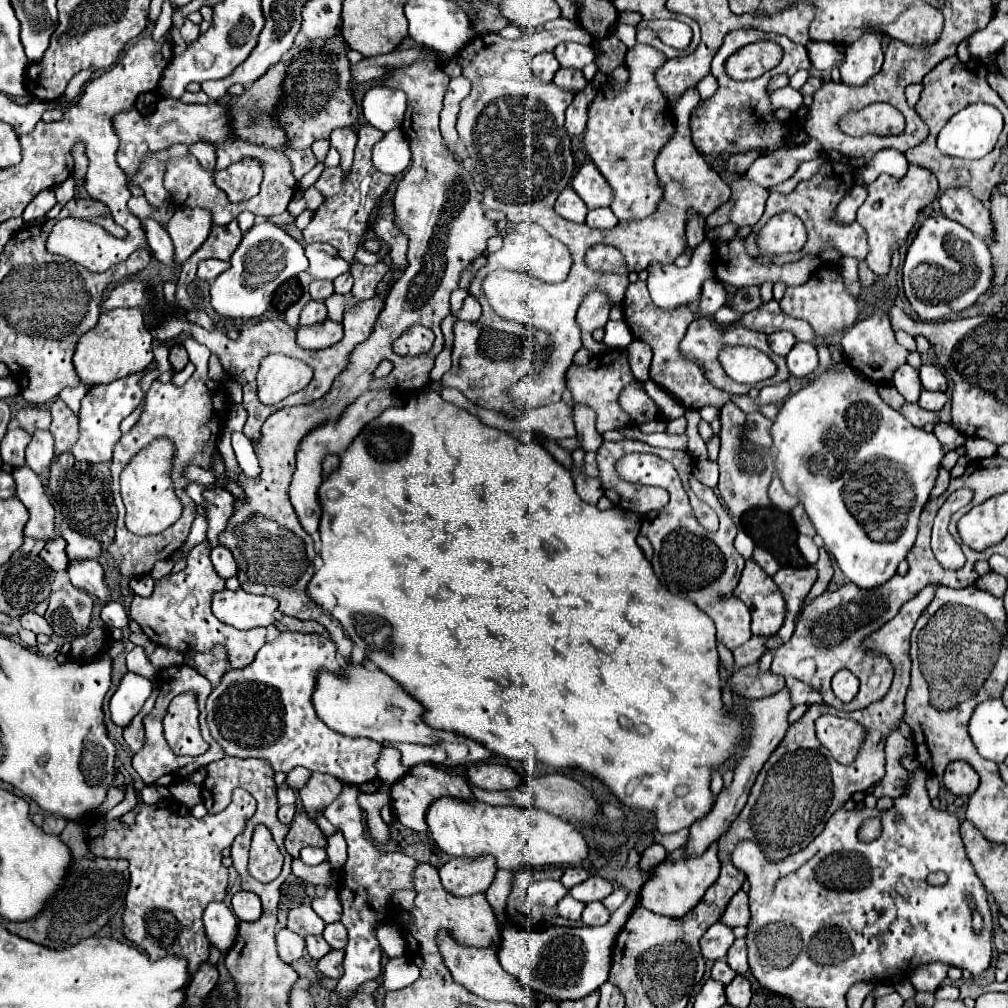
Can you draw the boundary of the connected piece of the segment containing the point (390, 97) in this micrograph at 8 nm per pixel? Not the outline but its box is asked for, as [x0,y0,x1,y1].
[361,87,405,133]

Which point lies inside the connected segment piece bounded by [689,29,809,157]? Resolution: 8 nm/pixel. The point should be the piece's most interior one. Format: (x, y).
(739, 117)

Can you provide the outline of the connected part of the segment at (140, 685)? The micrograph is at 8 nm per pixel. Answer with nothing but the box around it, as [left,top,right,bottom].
[109,673,155,727]

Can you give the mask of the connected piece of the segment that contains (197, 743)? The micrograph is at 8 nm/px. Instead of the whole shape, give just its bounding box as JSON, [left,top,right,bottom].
[162,693,209,756]

